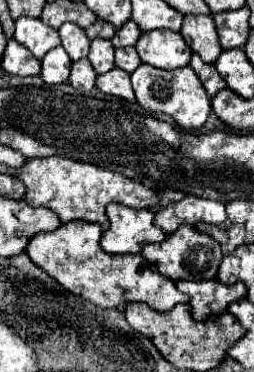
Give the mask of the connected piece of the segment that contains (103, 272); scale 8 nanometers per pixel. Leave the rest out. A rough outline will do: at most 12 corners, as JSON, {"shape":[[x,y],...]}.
{"shape":[[75,220],[25,252],[101,308],[167,312],[189,296],[141,254],[109,256],[99,224]]}

